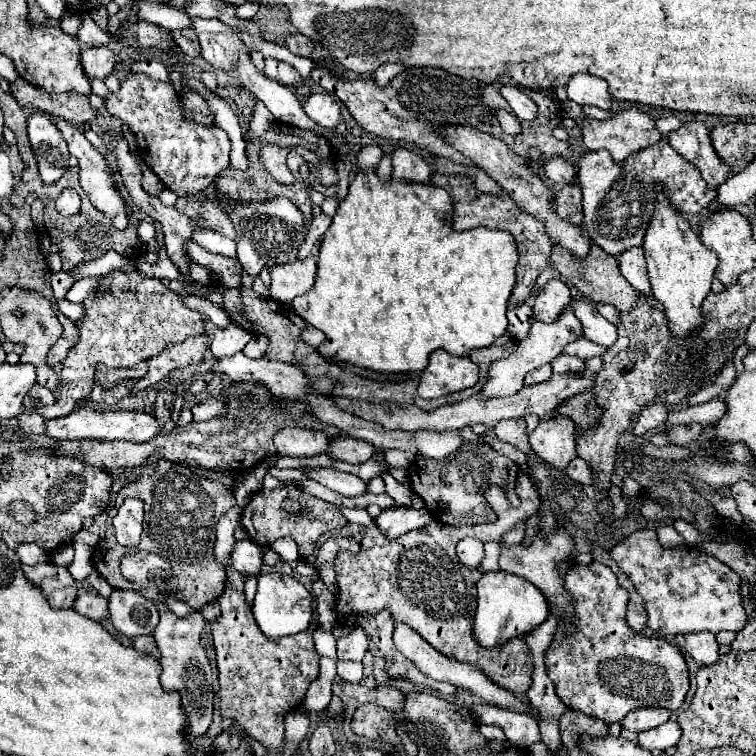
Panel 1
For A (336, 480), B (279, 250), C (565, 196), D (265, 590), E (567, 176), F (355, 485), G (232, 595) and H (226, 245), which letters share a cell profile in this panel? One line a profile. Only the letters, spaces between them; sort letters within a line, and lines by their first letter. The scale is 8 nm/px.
A F
B
C
D
E
G
H

